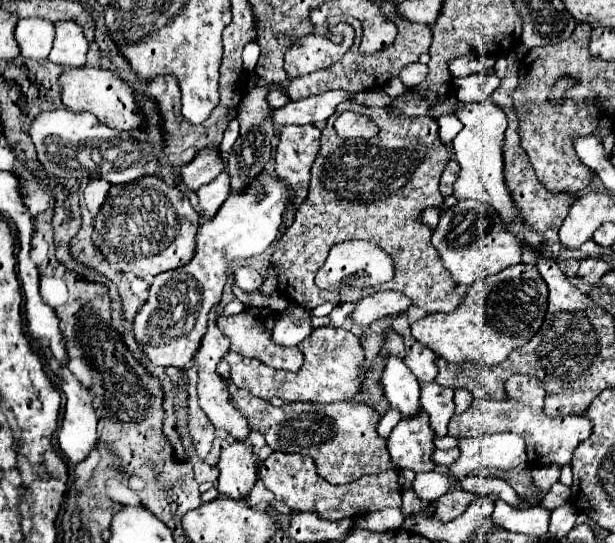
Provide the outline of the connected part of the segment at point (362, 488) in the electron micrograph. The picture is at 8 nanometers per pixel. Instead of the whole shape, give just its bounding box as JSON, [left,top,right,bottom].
[260,452,402,522]

